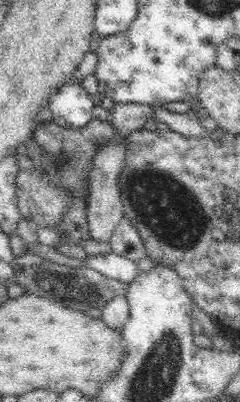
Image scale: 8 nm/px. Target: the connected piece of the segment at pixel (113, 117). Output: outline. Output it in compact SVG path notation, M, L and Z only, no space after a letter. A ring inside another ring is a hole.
M116 102L109 111L107 120L114 132L119 132L122 138L126 138L134 130L142 129L154 107L158 106Z

